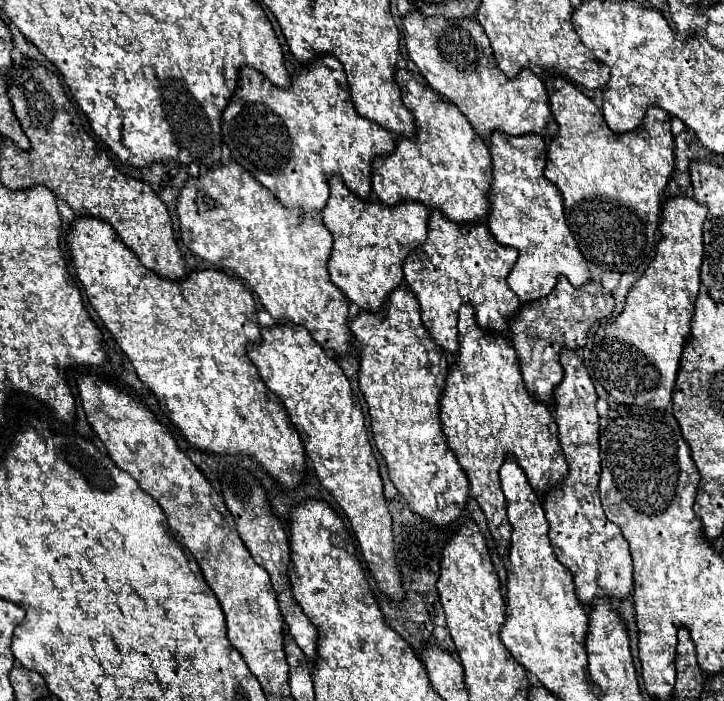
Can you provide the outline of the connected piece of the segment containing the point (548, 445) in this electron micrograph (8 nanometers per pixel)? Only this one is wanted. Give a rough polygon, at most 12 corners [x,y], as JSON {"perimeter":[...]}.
{"perimeter":[[458,316],[440,422],[500,556],[508,454],[542,494],[568,466],[504,334]]}

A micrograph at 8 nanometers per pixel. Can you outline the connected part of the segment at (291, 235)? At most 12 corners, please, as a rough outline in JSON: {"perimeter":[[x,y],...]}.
{"perimeter":[[234,160],[188,178],[182,242],[276,322],[348,352],[332,234]]}

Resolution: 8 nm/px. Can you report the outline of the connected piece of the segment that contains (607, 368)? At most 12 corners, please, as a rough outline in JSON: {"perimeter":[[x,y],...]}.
{"perimeter":[[668,198],[624,310],[584,346],[624,404],[666,410],[700,290],[704,204]]}

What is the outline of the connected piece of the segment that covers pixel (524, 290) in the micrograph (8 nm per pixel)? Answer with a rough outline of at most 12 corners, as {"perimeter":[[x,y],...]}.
{"perimeter":[[490,134],[488,228],[522,304],[592,276],[538,134]]}

